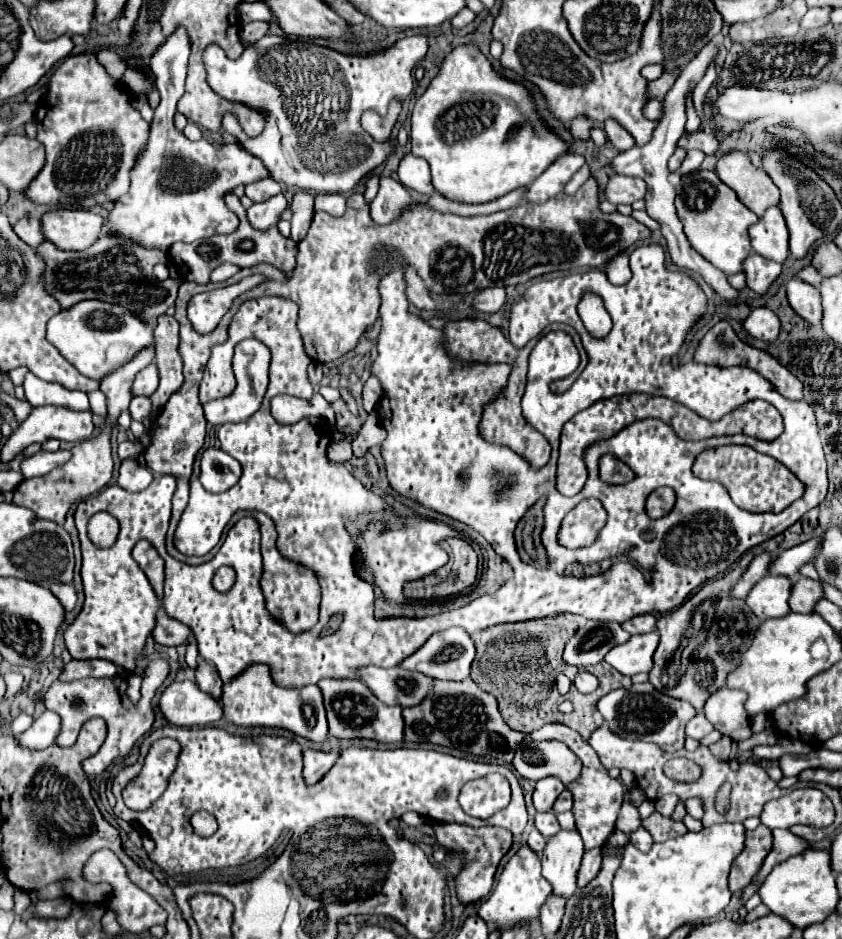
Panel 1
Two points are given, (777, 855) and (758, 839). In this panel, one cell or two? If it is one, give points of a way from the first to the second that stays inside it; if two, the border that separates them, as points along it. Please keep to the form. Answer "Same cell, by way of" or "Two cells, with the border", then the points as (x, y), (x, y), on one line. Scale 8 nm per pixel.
Two cells, with the border (740, 894), (759, 873), (764, 859), (772, 850), (772, 830)

